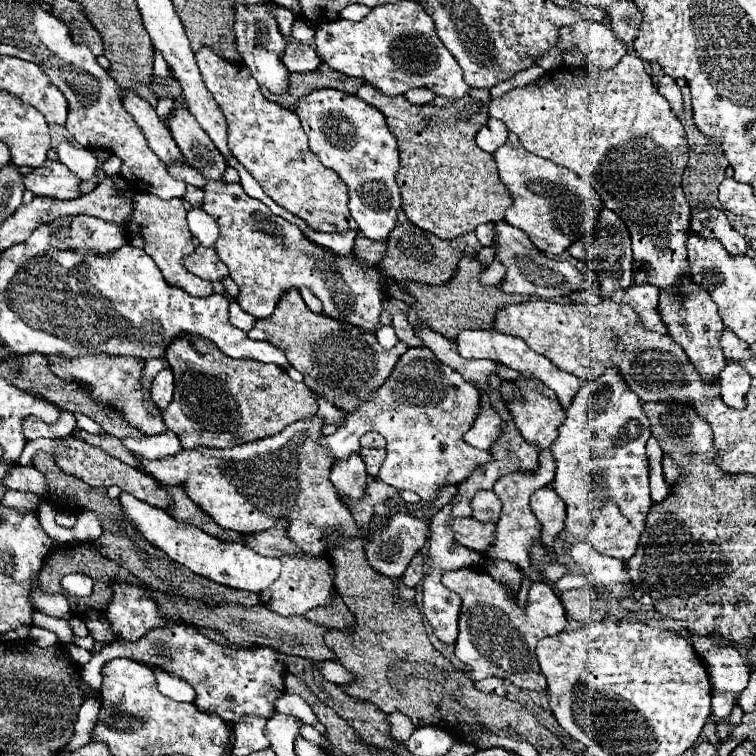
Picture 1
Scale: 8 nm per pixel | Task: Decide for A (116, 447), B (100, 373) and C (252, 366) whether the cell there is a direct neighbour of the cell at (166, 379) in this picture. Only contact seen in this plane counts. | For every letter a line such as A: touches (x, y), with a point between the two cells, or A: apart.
A: apart
B: touches (153, 401)
C: touches (174, 386)

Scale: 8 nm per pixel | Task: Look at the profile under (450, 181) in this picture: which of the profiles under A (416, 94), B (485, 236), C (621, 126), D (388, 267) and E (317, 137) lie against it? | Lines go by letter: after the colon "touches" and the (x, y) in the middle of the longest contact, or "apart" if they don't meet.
A: touches (416, 103)
B: touches (481, 224)
C: touches (488, 108)
D: touches (431, 232)
E: touches (395, 141)

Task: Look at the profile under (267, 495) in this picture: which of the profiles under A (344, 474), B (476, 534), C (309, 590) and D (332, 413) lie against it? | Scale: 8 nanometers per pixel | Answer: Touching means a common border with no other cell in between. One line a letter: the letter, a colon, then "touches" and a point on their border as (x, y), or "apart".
A: touches (331, 480)
B: apart
C: touches (313, 554)
D: touches (321, 418)

